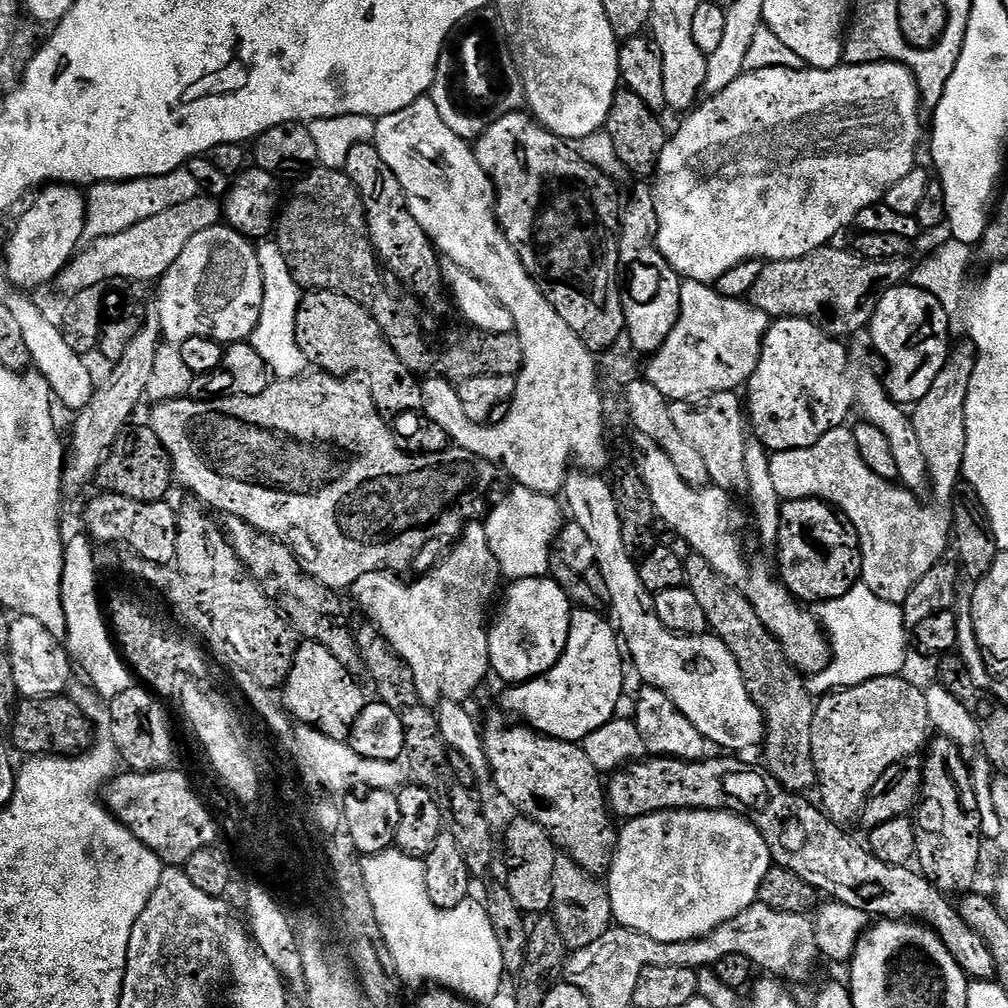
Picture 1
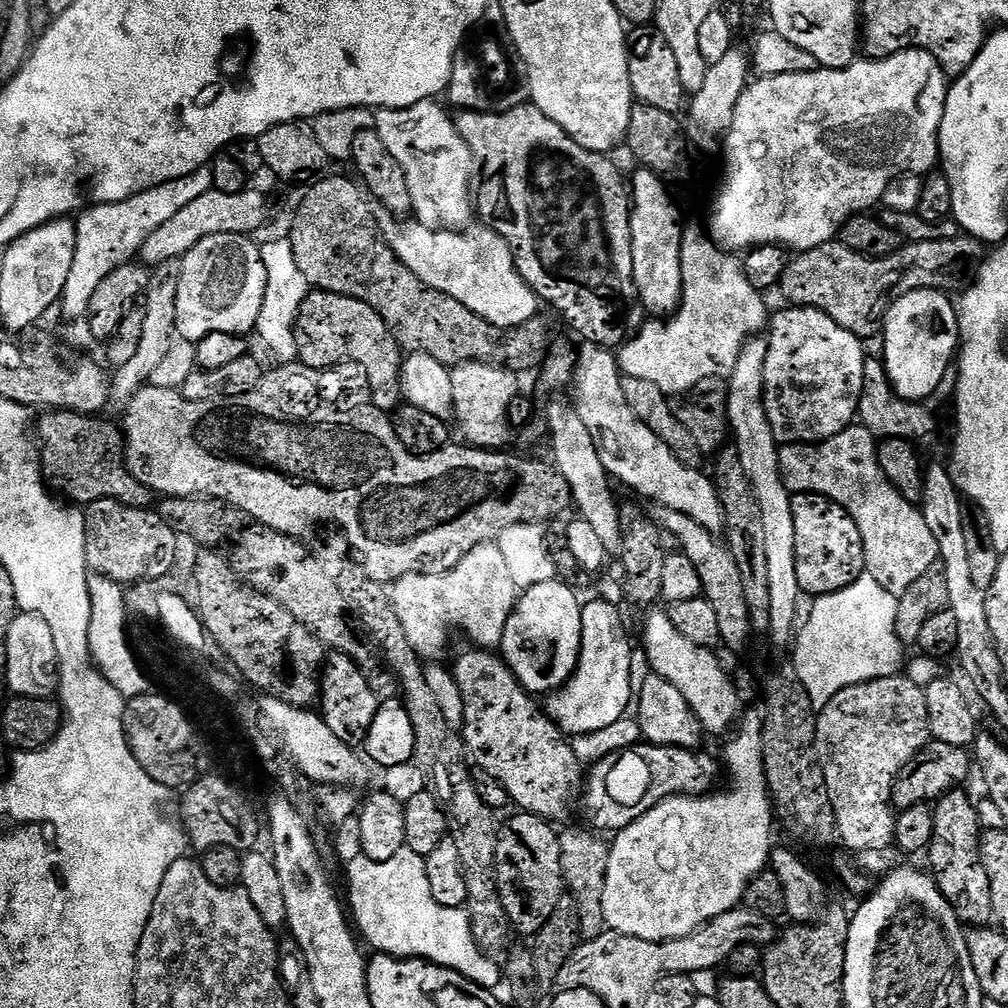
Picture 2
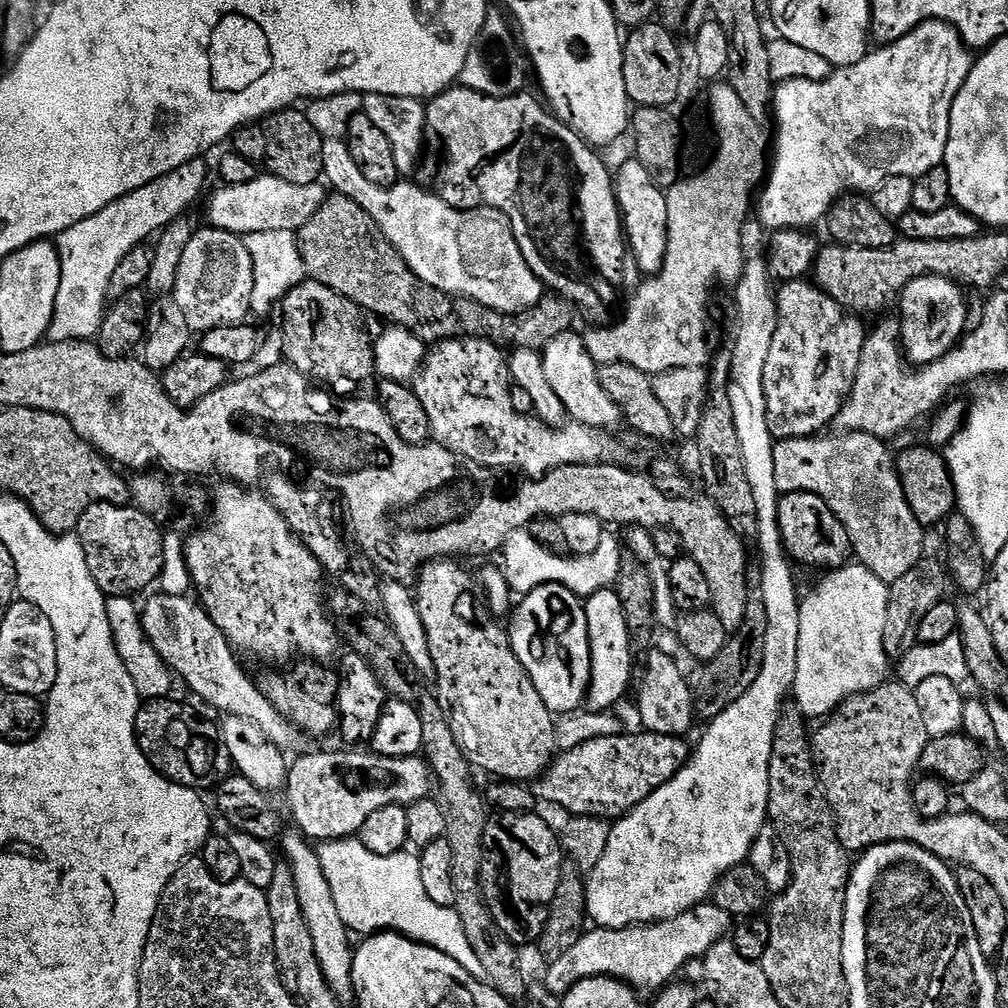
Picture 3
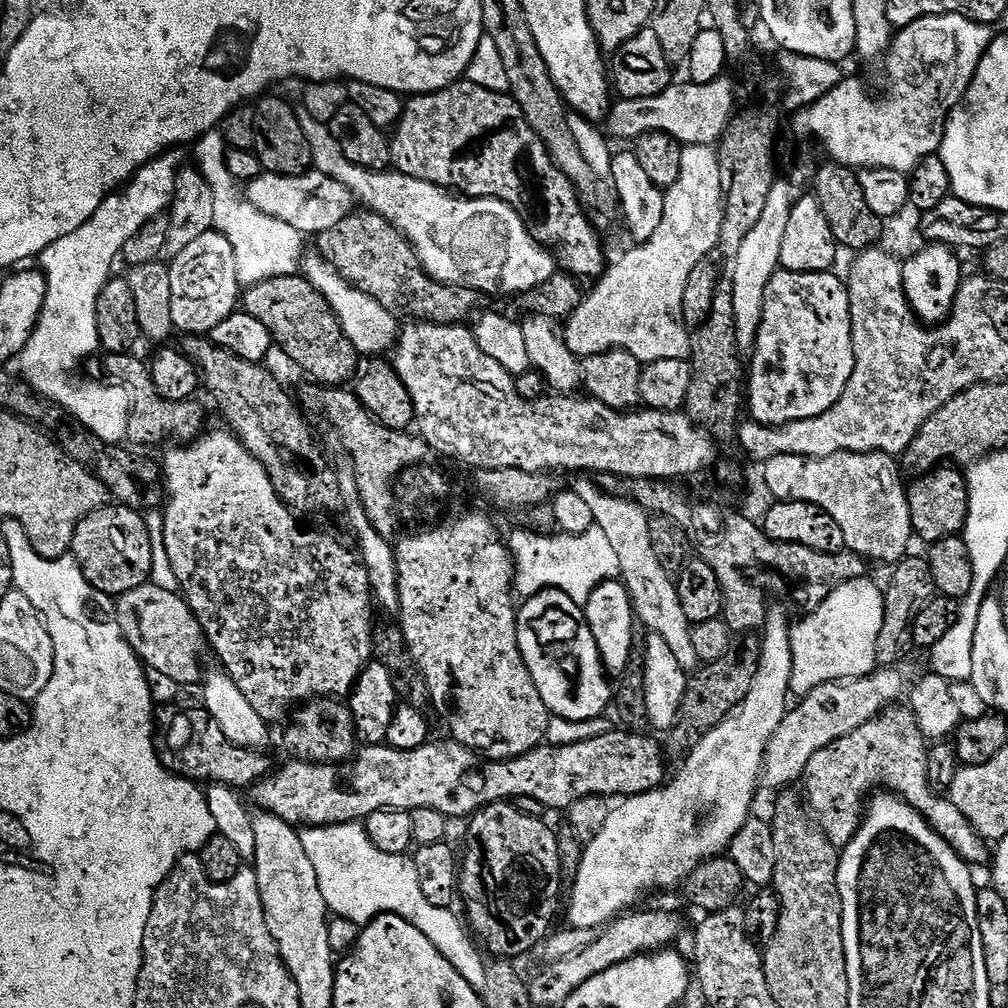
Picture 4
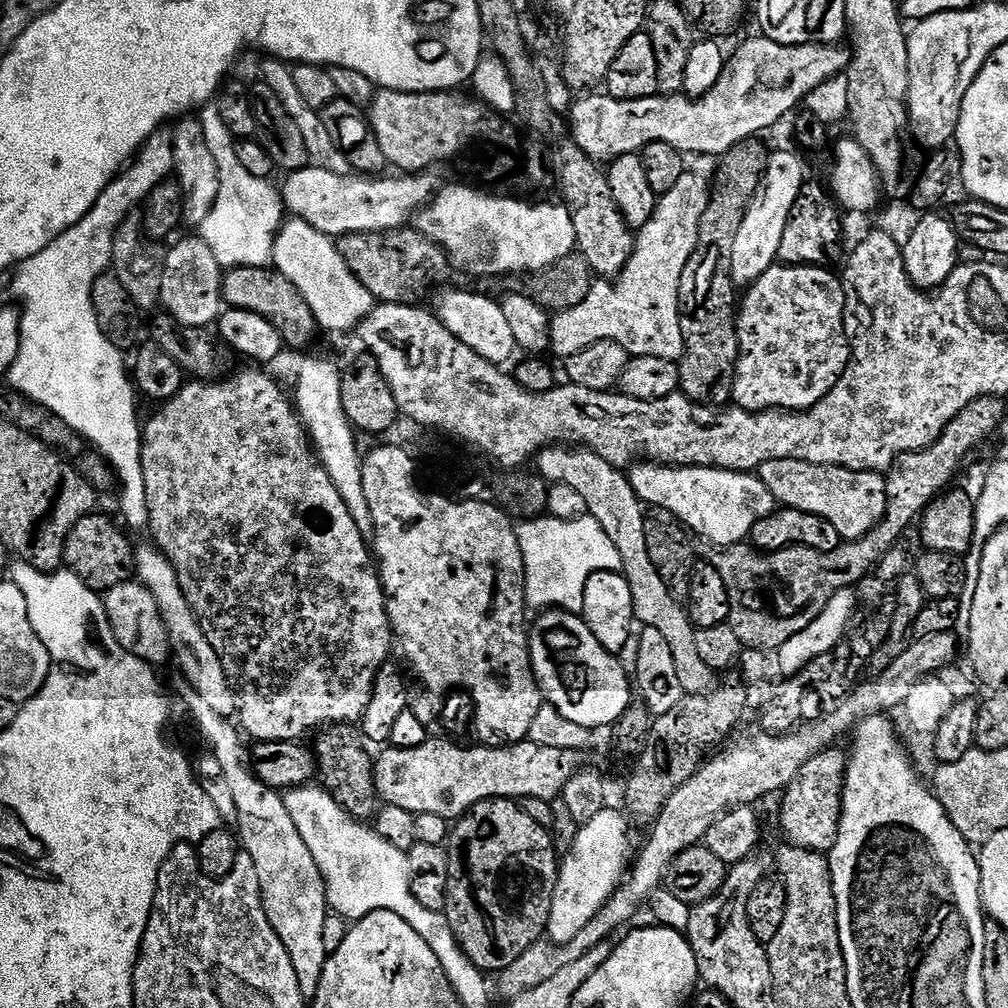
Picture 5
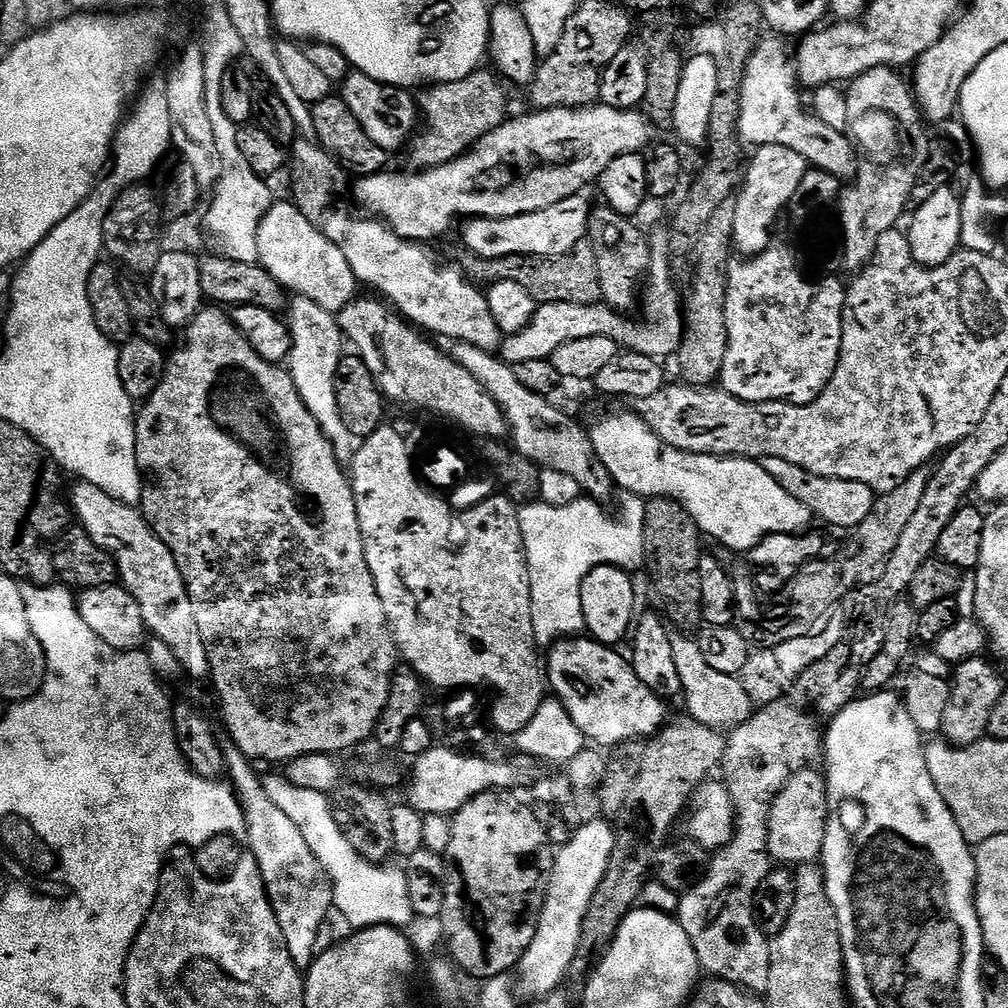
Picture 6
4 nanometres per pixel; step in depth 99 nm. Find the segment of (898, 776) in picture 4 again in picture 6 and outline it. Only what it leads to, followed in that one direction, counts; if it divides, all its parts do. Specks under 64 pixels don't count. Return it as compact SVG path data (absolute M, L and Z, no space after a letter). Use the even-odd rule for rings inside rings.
M803 768L774 798L768 815L768 852L773 861L784 866L810 864L824 855L824 839L828 825L828 795L823 771Z

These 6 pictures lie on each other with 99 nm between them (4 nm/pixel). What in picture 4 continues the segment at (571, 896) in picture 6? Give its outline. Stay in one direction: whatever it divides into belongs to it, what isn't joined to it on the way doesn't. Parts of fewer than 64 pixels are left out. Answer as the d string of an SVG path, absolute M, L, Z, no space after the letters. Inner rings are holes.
M776 610L769 611L762 629L761 660L758 674L754 674L754 686L750 694L710 734L695 744L691 752L683 757L684 765L676 777L652 792L621 799L613 807L606 826L598 830L583 845L581 866L577 881L570 885L572 897L568 900L567 923L573 928L600 928L612 923L618 916L629 911L632 904L647 888L672 888L683 885L692 871L705 860L727 853L732 839L753 815L752 799L756 787L760 788L761 772L767 743L770 742L790 709L791 634L790 621Z

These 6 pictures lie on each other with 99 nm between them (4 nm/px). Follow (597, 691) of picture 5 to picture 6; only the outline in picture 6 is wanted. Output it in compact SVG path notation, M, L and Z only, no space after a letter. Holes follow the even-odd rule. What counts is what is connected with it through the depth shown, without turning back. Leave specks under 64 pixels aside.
M561 638L556 641L555 644L551 645L546 652L546 680L554 691L555 699L562 702L562 706L566 706L566 710L570 714L570 718L574 718L574 726L578 726L578 730L582 730L585 741L594 743L596 746L604 746L600 744L608 744L607 746L615 746L620 743L626 743L628 740L635 740L637 738L651 738L660 731L661 728L665 727L666 719L664 720L664 704L665 701L659 696L655 696L648 687L640 681L638 674L633 670L631 663L627 659L624 660L622 657L616 653L617 649L615 647L609 646L607 644L600 643L599 640L594 640L591 638Z

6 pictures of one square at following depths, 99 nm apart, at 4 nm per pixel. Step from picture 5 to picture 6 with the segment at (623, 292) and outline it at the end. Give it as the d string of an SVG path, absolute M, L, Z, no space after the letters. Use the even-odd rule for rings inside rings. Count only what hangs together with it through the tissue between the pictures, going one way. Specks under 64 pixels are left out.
M667 239L651 241L652 261L648 267L646 283L642 288L642 308L644 304L644 320L628 320L627 315L621 314L601 302L598 304L571 304L570 302L550 302L541 304L533 314L531 322L520 332L512 336L504 336L502 341L502 359L506 363L516 365L518 362L530 362L530 358L549 359L558 346L566 346L566 342L574 342L578 338L598 338L608 336L615 340L621 349L638 355L663 358L662 356L675 357L680 351L680 343L684 337L684 314L682 311L682 292L672 281L674 275L672 261L670 259L670 244Z

